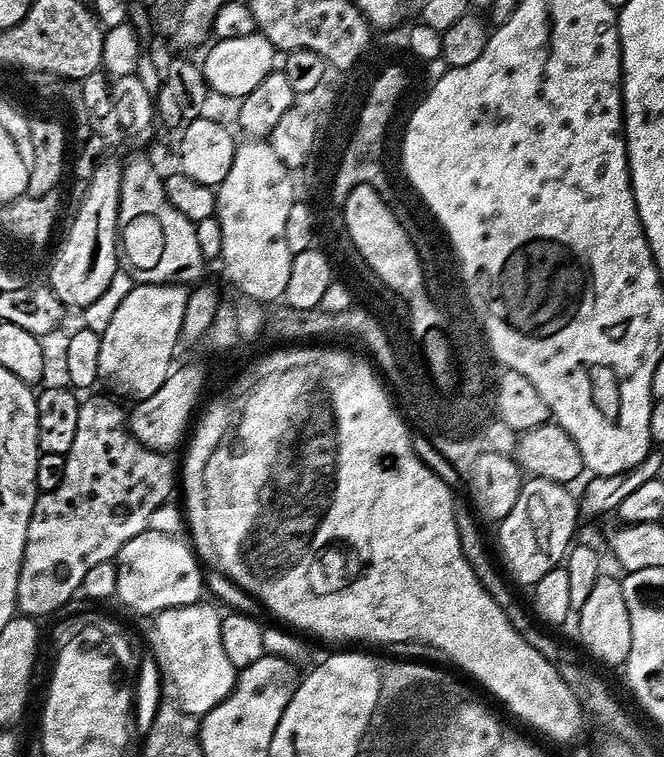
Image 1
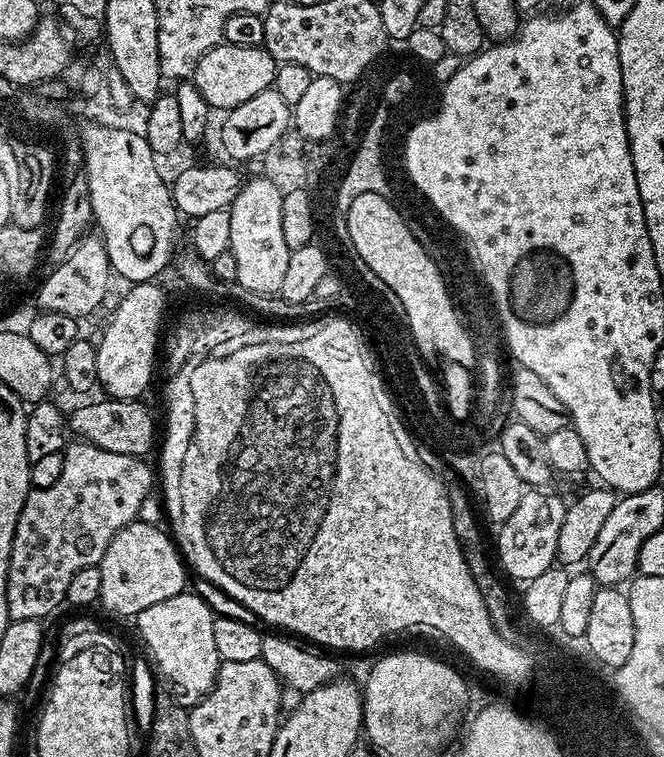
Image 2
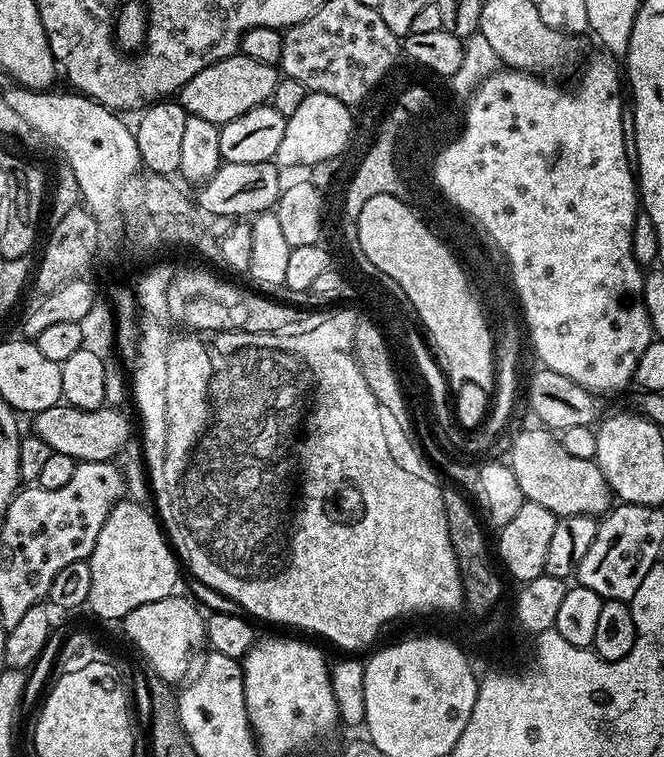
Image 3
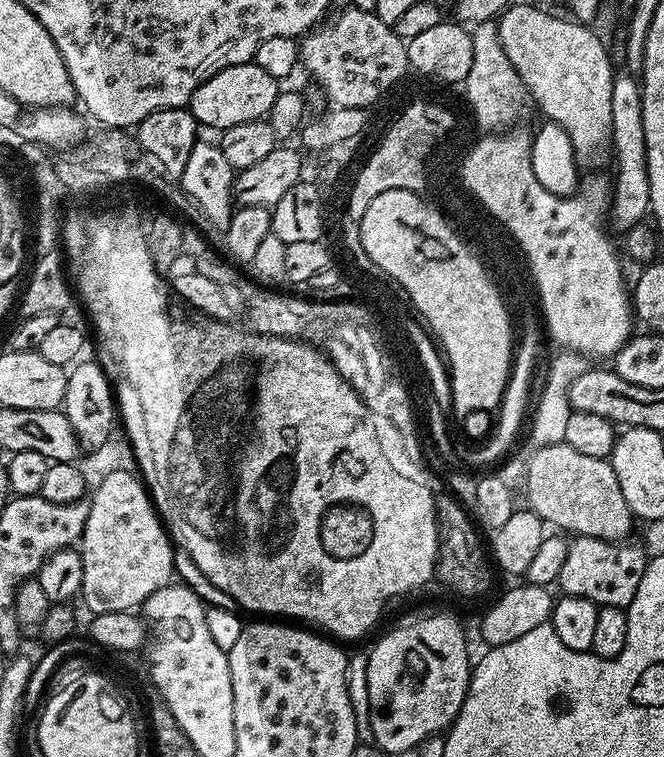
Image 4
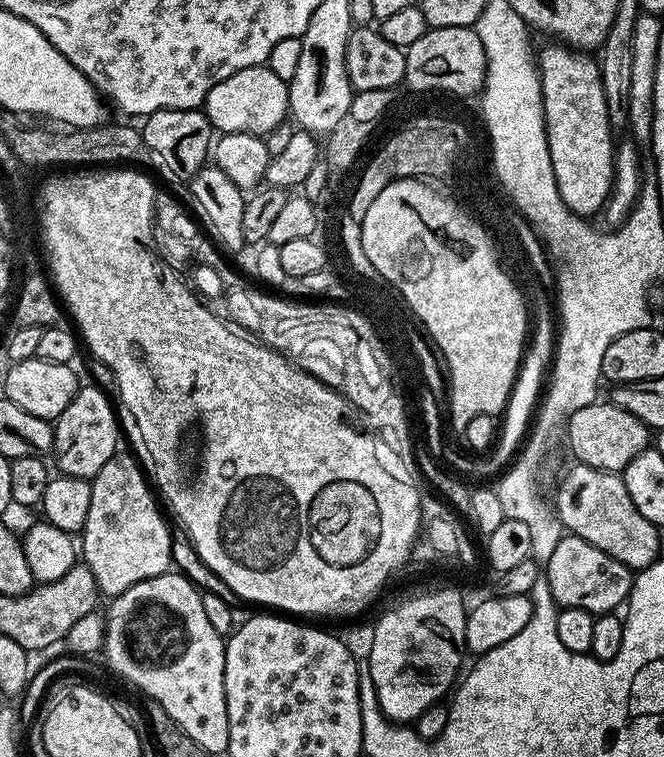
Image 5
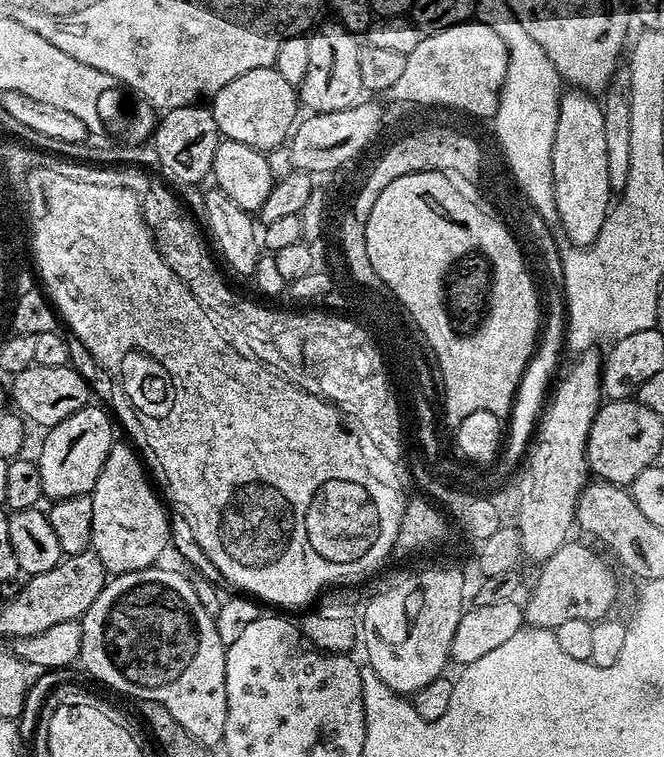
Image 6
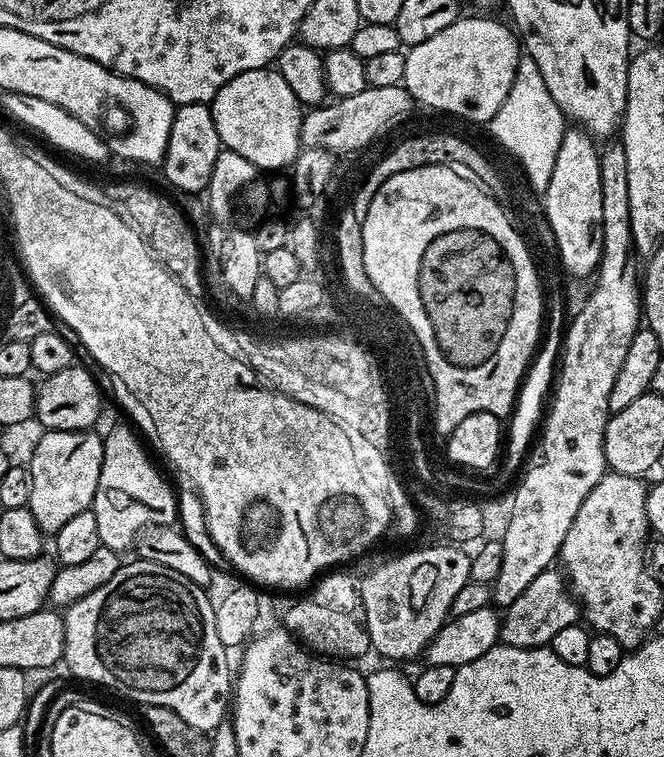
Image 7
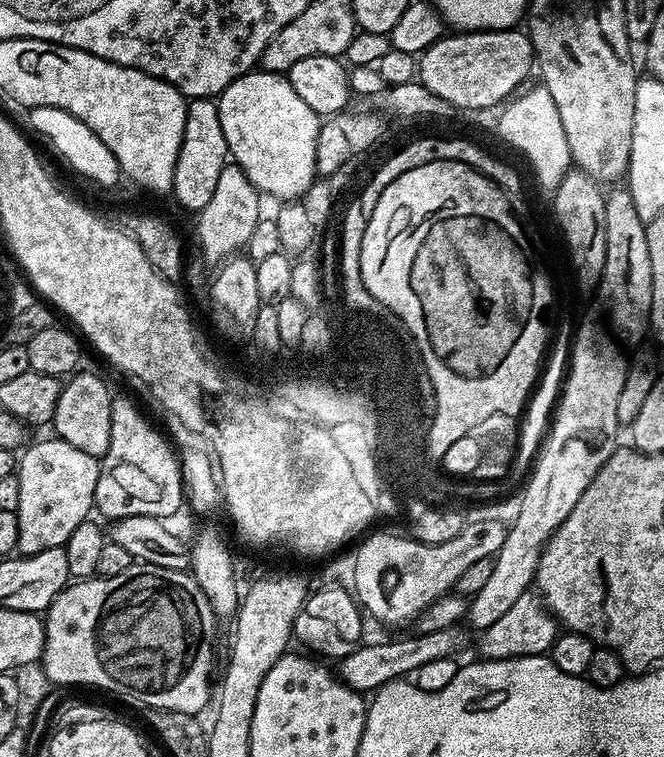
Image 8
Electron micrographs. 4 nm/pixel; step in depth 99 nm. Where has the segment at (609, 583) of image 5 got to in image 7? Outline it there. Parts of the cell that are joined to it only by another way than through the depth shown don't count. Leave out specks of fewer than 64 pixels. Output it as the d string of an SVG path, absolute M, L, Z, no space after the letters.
M555 567L547 568L514 602L509 604L500 621L500 640L519 648L543 648L551 645L554 634L581 619L580 605L570 591L570 585L563 573Z

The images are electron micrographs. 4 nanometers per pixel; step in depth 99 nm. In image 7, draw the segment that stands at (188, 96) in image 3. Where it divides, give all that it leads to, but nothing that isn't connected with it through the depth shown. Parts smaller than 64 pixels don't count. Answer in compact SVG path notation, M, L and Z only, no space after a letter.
M266 67L259 68L258 70L246 70L246 74L238 74L230 82L226 82L226 86L222 86L222 90L218 90L216 97L210 101L210 107L212 110L212 117L214 118L214 126L218 126L221 145L223 145L227 151L233 152L234 154L242 154L242 158L246 158L246 162L254 162L256 168L268 174L275 173L277 170L287 169L289 166L296 163L296 157L299 156L302 151L300 142L302 105L300 101L297 100L294 90L290 90L290 86L286 86L286 78L282 78L279 71L273 70L271 67Z

